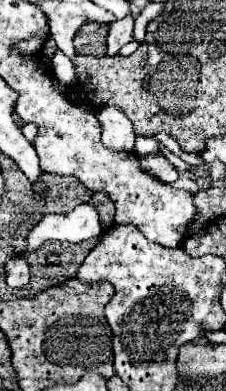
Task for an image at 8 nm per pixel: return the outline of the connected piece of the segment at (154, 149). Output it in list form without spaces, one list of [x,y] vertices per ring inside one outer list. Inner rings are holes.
[[[136,137],[135,152],[139,155],[163,155],[161,143],[155,137]]]

